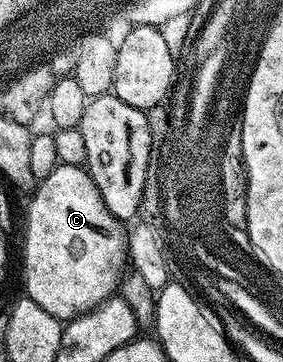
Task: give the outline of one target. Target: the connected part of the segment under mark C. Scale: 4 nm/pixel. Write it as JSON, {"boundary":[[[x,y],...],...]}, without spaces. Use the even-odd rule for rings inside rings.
{"boundary":[[[58,163],[45,180],[36,185],[29,204],[29,217],[25,220],[25,292],[47,314],[68,322],[97,308],[118,291],[127,272],[129,238],[127,228],[107,210],[95,182],[82,166]]]}

